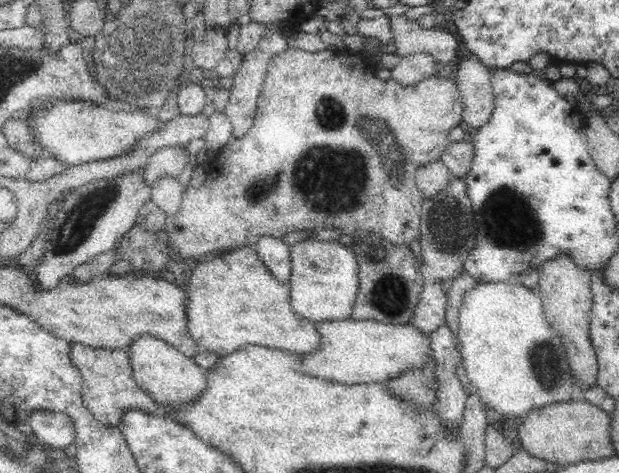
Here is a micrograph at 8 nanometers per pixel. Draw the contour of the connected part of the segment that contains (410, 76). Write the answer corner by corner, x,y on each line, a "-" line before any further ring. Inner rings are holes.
425,53
402,58
401,63
391,71
391,77
402,87
411,87
435,76
435,61

